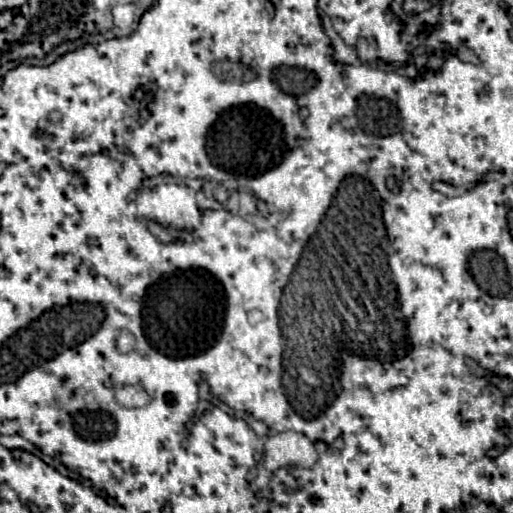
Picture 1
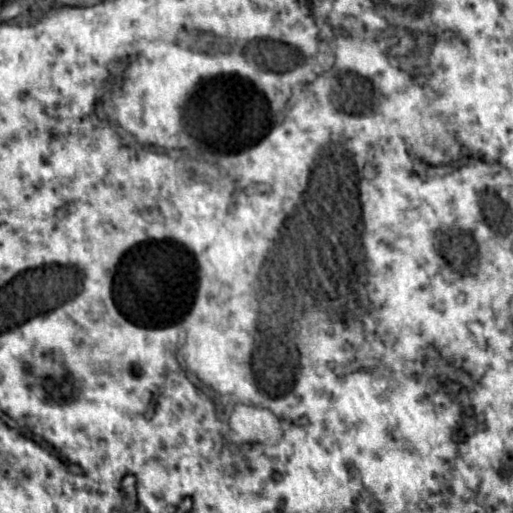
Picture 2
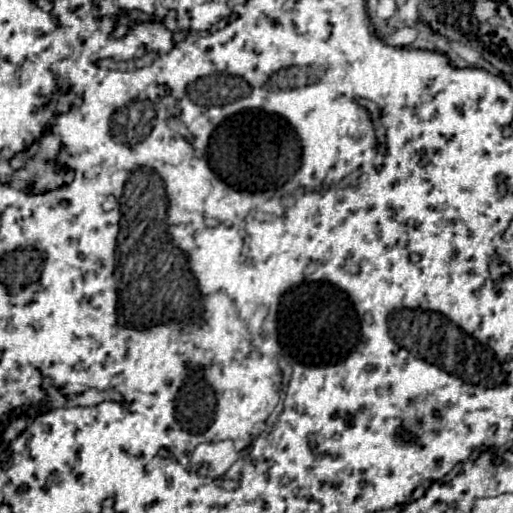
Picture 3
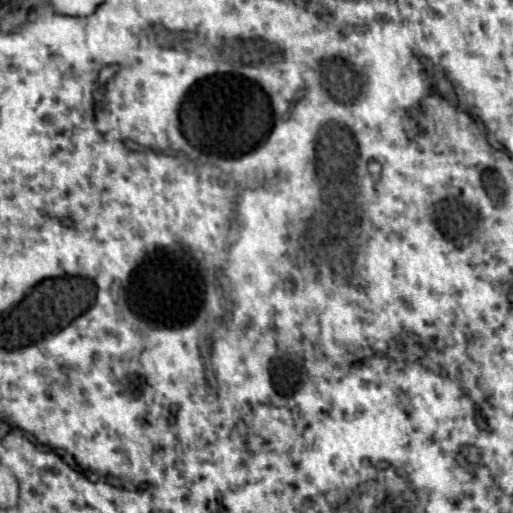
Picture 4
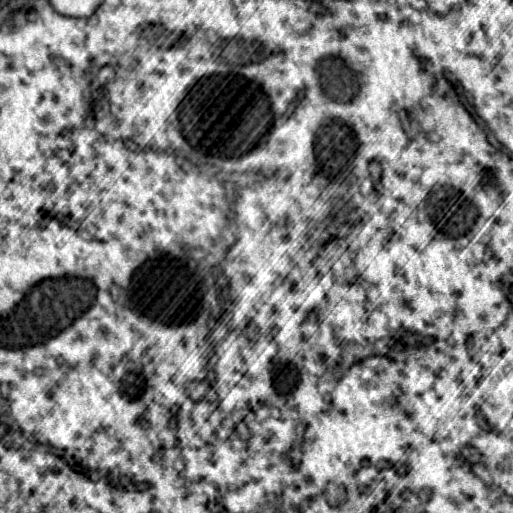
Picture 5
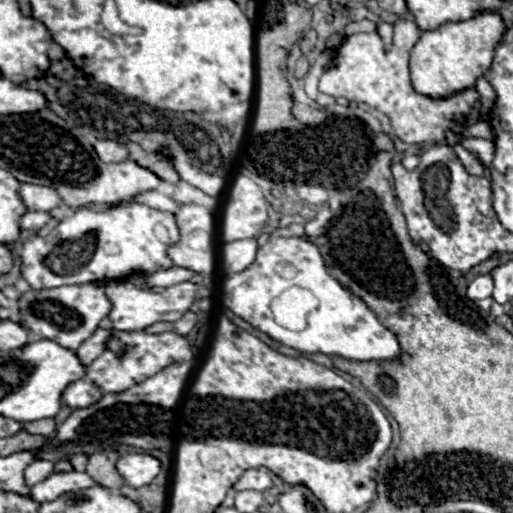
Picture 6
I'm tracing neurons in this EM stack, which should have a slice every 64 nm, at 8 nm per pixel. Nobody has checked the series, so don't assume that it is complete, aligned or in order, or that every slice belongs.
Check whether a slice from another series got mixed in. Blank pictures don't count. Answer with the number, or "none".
6

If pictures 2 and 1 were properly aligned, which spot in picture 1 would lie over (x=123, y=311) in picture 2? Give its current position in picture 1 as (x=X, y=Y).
(x=152, y=343)

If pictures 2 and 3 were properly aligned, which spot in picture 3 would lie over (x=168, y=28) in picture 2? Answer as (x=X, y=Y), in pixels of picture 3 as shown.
(x=315, y=67)

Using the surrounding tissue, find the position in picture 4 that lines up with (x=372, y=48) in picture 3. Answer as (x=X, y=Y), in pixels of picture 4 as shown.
(x=108, y=14)

